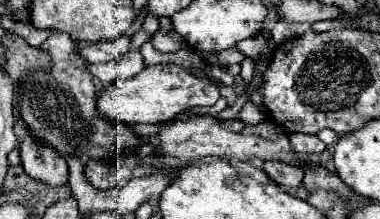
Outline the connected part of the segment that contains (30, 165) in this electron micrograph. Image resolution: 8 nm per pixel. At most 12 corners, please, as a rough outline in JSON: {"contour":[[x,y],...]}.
{"contour":[[24,136],[20,156],[30,178],[68,184],[68,164]]}

